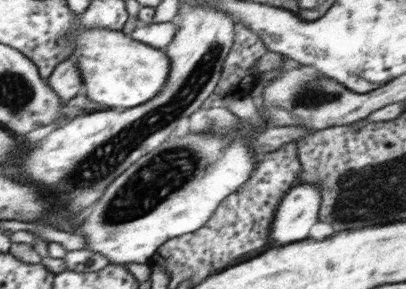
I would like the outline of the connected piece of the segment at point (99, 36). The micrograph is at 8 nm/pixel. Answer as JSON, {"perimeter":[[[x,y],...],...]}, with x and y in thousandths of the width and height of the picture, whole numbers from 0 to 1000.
{"perimeter":[[[227,97],[202,104],[172,121],[175,159],[185,180],[175,190],[197,232],[202,277],[209,280],[212,336],[241,353],[244,374],[333,374],[355,360],[404,311],[424,242],[424,211],[406,173],[377,166],[374,156],[352,152],[347,142],[315,131],[305,107],[271,104],[266,97]]]}

